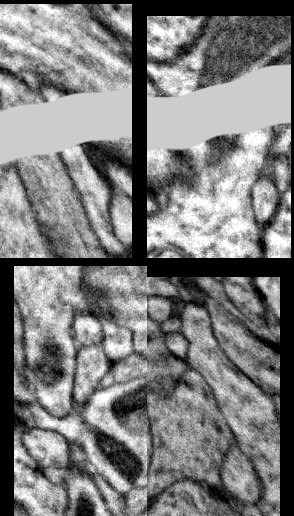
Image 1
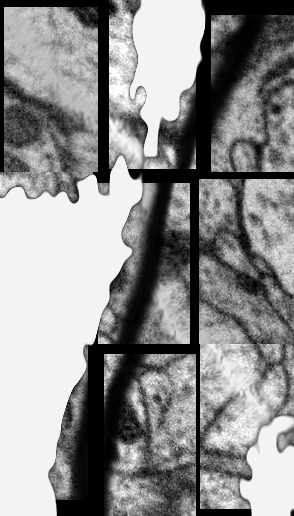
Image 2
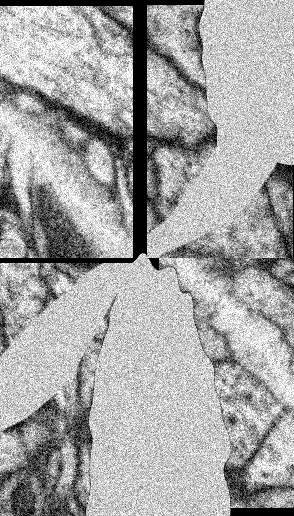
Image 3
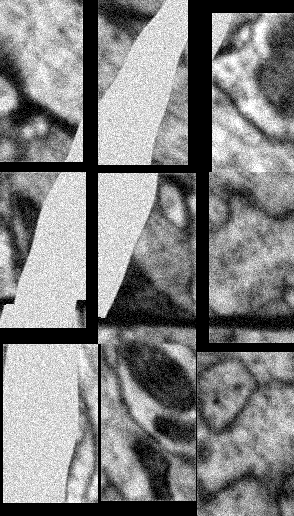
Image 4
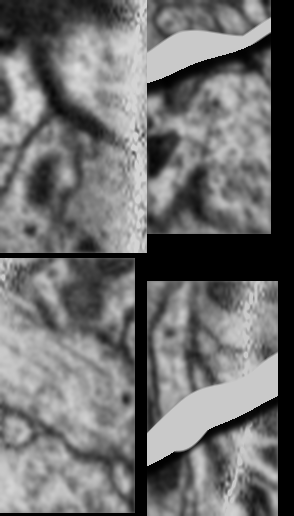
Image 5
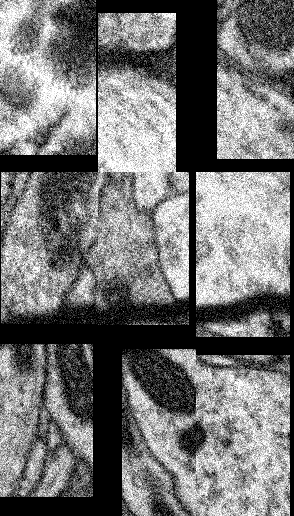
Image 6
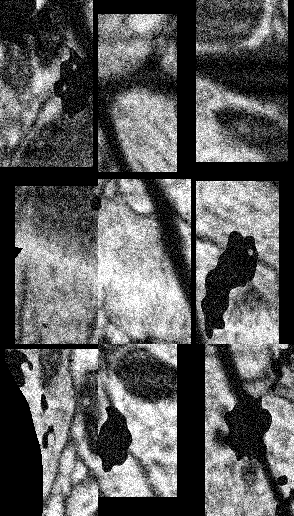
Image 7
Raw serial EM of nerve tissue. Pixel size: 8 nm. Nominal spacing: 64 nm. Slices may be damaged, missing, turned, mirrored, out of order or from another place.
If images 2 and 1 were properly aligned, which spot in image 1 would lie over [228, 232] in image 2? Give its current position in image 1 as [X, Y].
[242, 285]

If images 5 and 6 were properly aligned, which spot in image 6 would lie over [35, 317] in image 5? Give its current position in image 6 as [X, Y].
[166, 97]

